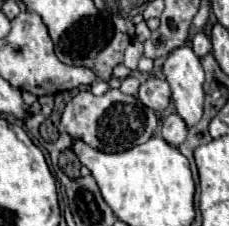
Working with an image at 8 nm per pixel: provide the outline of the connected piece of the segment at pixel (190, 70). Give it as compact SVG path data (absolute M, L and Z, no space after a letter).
M177 48L165 60L163 74L173 92L175 114L183 118L187 128L195 126L203 116L205 74L199 58L191 48Z

